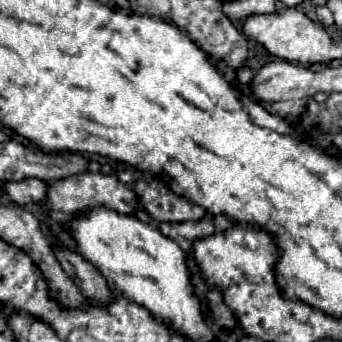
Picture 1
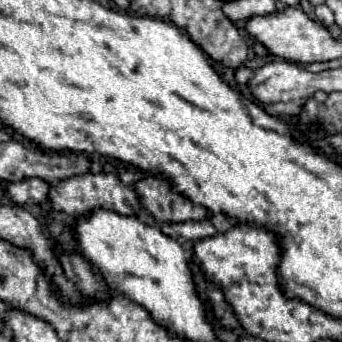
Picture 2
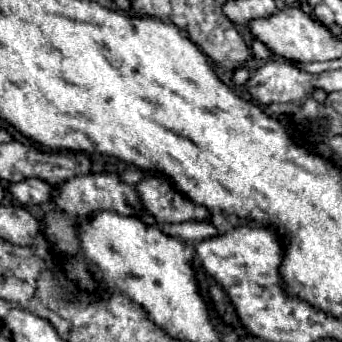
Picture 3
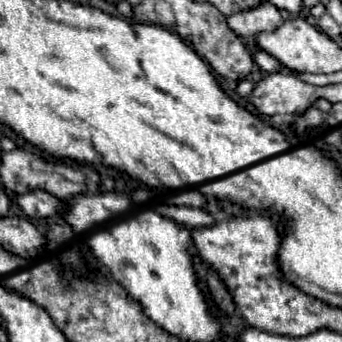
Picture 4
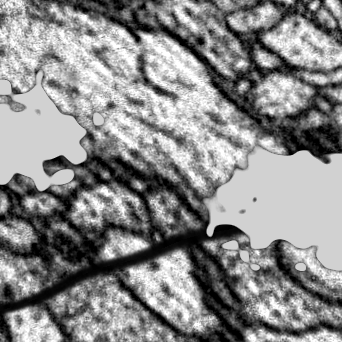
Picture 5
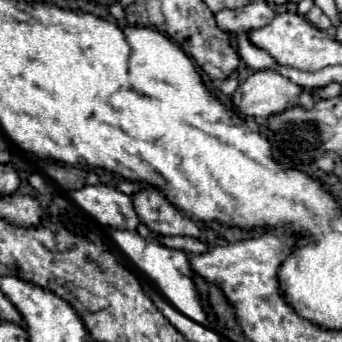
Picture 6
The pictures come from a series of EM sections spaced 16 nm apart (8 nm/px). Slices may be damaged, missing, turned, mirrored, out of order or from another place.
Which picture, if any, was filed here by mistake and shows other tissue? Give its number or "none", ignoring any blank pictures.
none

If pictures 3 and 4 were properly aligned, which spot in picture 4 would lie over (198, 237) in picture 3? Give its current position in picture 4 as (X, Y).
(192, 223)

